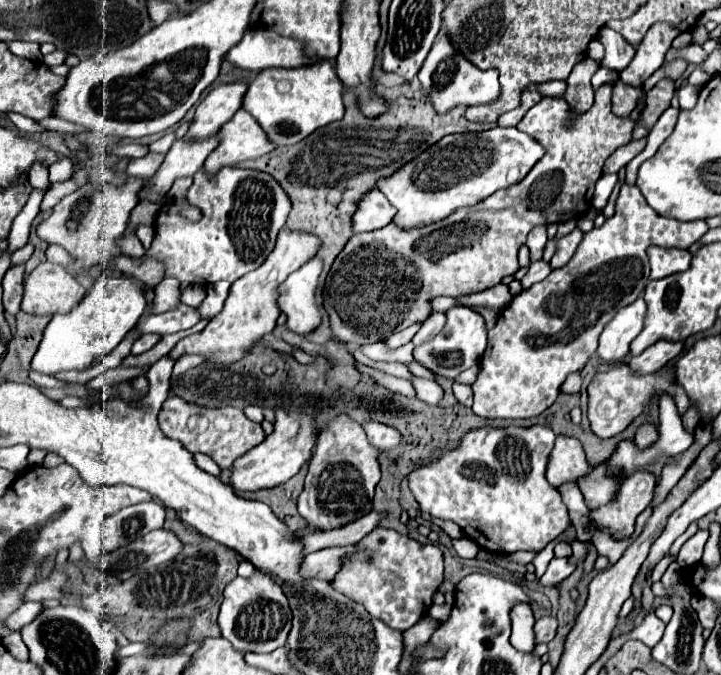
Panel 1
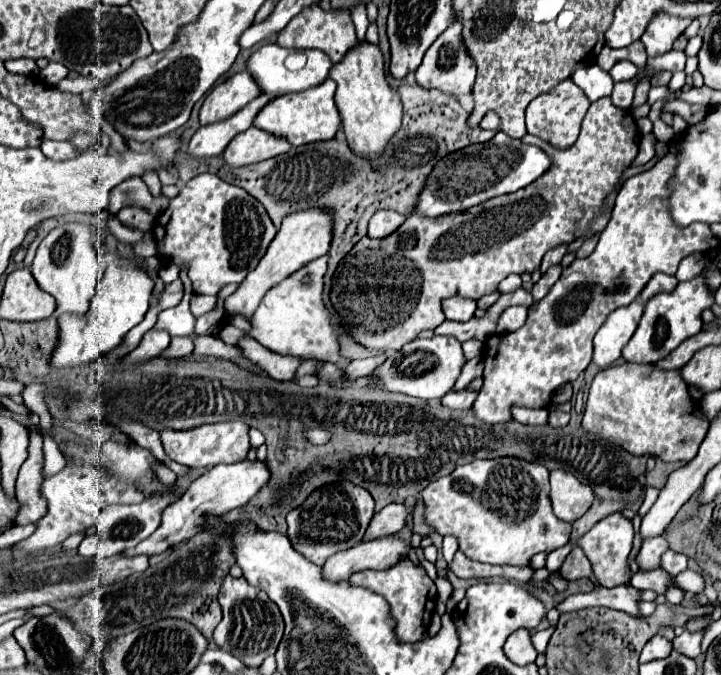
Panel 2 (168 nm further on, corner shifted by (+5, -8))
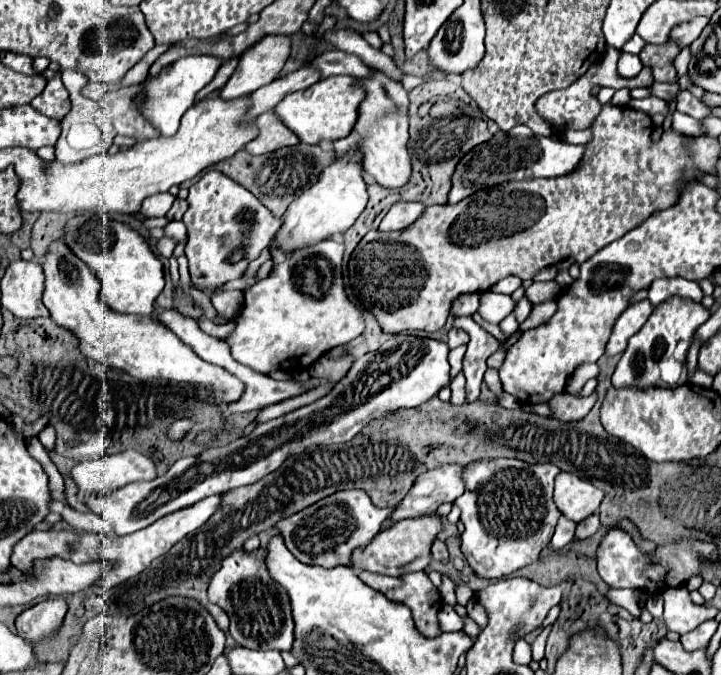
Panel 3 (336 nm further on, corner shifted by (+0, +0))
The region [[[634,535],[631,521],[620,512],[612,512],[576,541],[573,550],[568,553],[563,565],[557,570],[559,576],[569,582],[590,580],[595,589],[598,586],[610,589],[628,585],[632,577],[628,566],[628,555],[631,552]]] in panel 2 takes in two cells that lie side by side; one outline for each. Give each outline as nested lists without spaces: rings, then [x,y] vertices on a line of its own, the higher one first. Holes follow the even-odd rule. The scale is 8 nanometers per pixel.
[[[612,512],[605,519],[596,523],[585,535],[576,541],[578,546],[590,561],[593,574],[602,587],[607,589],[628,585],[631,582],[632,573],[628,566],[628,555],[630,555],[634,529],[629,519],[620,512]]]
[[[574,546],[573,550],[568,553],[563,565],[557,570],[559,576],[563,579],[571,581],[577,580],[590,580],[596,589],[600,582],[597,581],[596,576],[593,574],[590,561],[582,549]]]

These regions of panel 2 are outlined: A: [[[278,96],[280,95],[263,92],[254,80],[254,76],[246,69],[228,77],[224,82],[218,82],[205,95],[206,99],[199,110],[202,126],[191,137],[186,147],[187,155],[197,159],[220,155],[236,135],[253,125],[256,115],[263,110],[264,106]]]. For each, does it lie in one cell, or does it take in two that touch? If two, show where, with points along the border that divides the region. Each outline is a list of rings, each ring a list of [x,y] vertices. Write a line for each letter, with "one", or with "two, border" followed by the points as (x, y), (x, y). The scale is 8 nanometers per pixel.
A: two, border (262, 93), (226, 118), (202, 125)

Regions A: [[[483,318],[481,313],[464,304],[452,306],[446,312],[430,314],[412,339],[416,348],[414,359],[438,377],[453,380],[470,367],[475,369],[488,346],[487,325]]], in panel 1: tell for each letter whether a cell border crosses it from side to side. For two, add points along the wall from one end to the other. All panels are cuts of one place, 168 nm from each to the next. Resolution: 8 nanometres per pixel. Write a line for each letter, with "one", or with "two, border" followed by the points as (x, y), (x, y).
A: two, border (445, 312), (445, 321), (440, 331), (429, 341), (416, 348)

